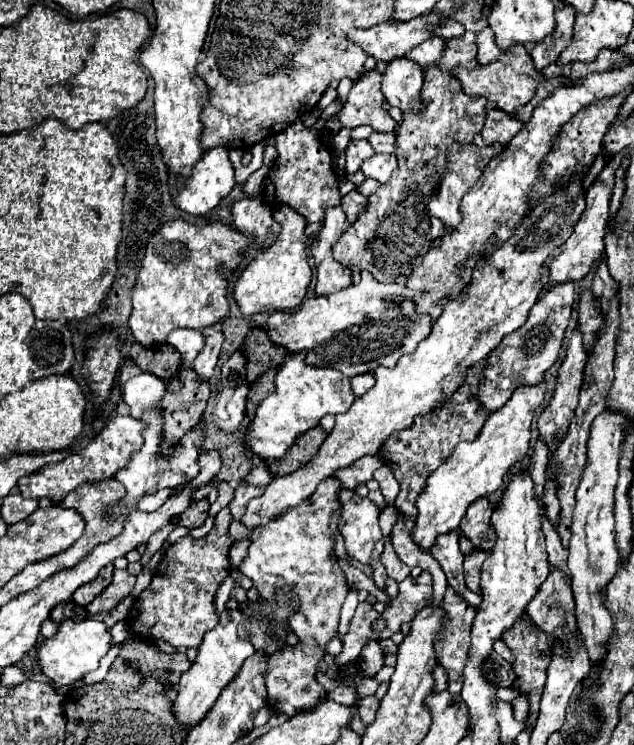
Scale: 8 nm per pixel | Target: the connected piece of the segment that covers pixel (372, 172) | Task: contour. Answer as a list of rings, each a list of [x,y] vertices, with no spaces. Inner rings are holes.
[[[376,154],[372,158],[368,158],[364,164],[362,164],[362,172],[368,176],[368,178],[376,178],[378,182],[386,182],[390,180],[392,172],[398,168],[398,160],[394,154]]]

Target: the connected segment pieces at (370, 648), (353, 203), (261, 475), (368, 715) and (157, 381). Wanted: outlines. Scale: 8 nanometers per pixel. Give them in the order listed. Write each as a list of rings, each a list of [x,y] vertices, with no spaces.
[[[368,640],[364,646],[366,648],[362,648],[362,654],[360,654],[360,668],[364,674],[372,676],[382,668],[384,652],[382,652],[378,640]]]
[[[352,190],[346,196],[342,196],[342,208],[350,222],[356,222],[356,218],[362,212],[366,212],[366,206],[368,206],[368,198],[364,194],[360,194],[358,190]]]
[[[264,466],[252,468],[252,472],[246,476],[246,482],[254,484],[254,486],[266,486],[270,480],[272,480],[272,474]]]
[[[368,696],[360,701],[358,713],[365,725],[369,725],[375,720],[379,704],[376,696]]]
[[[138,374],[126,380],[122,388],[122,402],[126,402],[130,406],[130,414],[138,418],[140,412],[158,408],[164,392],[166,382],[162,378],[150,374]]]

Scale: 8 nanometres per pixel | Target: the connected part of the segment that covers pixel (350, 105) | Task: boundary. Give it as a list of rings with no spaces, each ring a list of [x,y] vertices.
[[[368,70],[364,76],[360,76],[360,80],[354,82],[338,118],[344,128],[370,124],[376,132],[392,132],[398,124],[386,122],[382,104],[382,74],[378,74],[376,70]]]

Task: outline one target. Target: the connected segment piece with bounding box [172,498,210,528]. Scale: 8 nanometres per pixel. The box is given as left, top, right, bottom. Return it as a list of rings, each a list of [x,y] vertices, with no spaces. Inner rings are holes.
[[[207,498],[194,501],[183,514],[172,519],[174,524],[178,526],[188,526],[195,528],[201,526],[208,517],[210,504]]]

